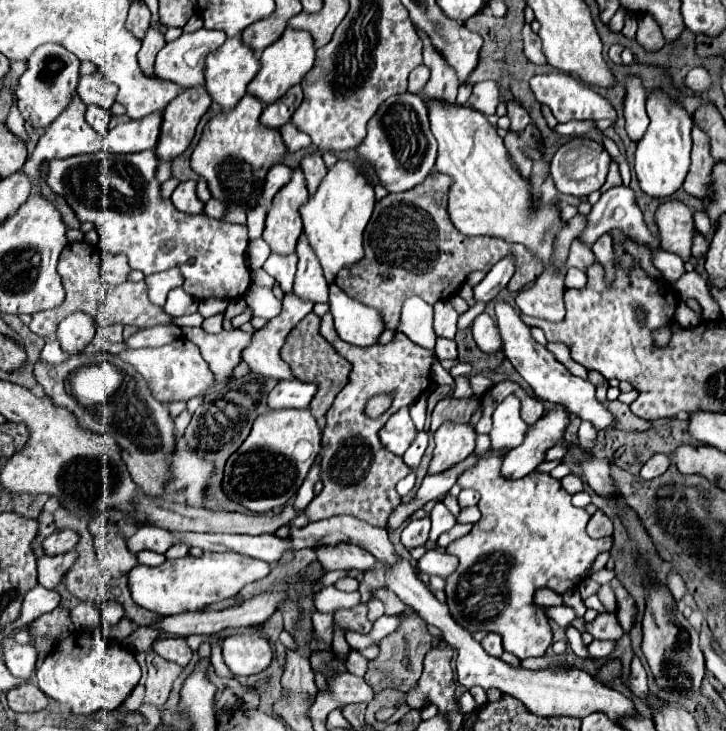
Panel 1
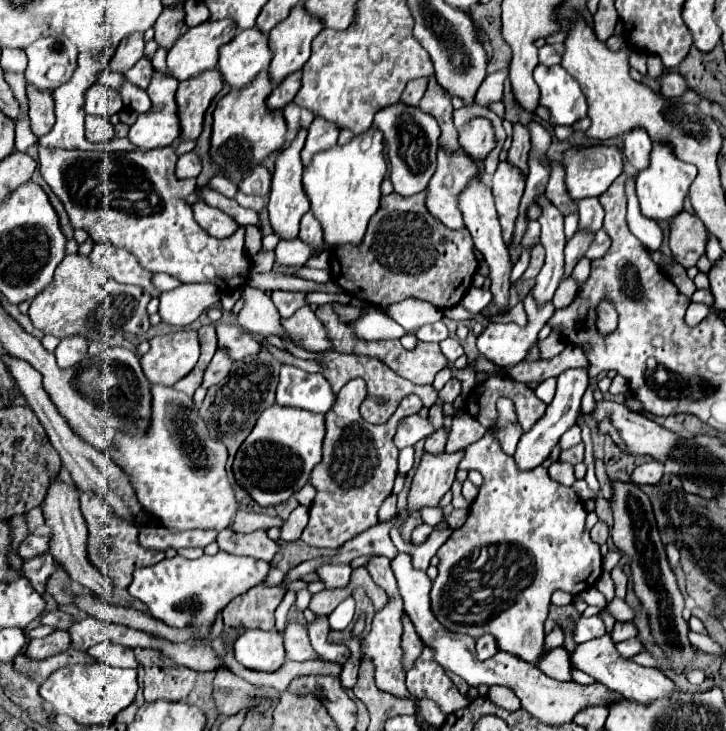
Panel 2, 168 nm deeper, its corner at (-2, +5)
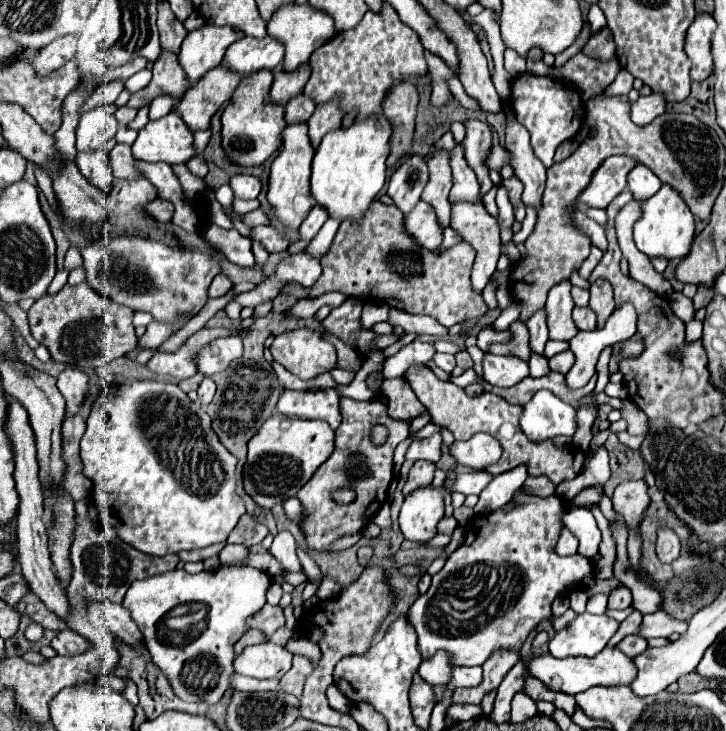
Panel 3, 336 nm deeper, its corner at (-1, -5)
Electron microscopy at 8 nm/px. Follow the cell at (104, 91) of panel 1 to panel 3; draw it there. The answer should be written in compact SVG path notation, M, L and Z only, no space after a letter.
M115 104L103 108L93 108L93 112L83 112L77 126L77 150L93 150L103 146L115 136L119 122L115 120Z

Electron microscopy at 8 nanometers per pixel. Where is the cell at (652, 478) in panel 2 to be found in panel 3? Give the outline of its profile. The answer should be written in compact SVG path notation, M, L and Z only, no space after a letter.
M633 480L633 482L621 482L615 488L613 494L613 508L619 512L629 528L629 542L627 542L627 552L629 552L629 562L633 568L639 566L641 558L641 540L639 540L639 524L643 520L643 512L649 506L649 494L647 494L647 484L645 480Z

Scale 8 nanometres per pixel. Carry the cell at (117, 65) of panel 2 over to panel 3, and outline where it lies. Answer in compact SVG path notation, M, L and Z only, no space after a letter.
M113 80L109 84L103 84L95 90L95 94L85 102L85 106L81 108L81 112L87 112L95 106L103 106L103 104L113 104L117 100L117 96L123 92L125 82L123 80Z

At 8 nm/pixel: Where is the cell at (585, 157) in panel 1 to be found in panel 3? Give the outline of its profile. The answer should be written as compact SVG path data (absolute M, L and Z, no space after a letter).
M611 156L593 174L589 186L579 194L579 204L605 208L627 186L627 172L635 166L635 158Z

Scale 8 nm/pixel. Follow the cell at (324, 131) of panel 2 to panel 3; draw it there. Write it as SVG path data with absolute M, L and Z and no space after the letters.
M329 102L329 104L323 104L323 106L317 106L311 120L307 122L309 126L309 138L311 138L311 144L313 148L317 148L323 140L323 136L327 132L333 132L333 130L339 130L341 126L341 118L345 114L339 110L337 102Z

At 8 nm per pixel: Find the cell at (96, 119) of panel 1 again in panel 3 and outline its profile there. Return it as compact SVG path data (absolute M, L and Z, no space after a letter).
M95 148L95 152L79 152L75 164L83 172L83 176L97 184L103 192L111 190L113 170L109 166L109 156L103 148Z

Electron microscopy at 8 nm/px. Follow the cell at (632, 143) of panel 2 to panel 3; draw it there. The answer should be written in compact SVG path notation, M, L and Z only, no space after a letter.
M637 162L637 166L627 176L627 186L635 200L647 200L661 188L661 180L645 164Z

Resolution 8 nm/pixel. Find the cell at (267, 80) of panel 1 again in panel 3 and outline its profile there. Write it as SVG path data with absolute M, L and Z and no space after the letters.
M289 4L289 6L279 8L279 12L275 12L275 16L269 20L267 32L269 32L269 36L273 36L275 40L279 40L285 46L285 58L281 64L283 72L293 72L293 68L299 68L301 64L305 64L315 48L323 46L327 40L331 40L335 36L331 16L323 14L321 10L311 8L309 4L303 4L303 6Z

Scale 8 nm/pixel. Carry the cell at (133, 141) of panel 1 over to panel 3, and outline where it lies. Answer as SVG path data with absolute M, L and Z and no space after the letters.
M175 114L149 122L139 130L133 144L133 156L145 162L183 164L193 156L193 134L187 124Z

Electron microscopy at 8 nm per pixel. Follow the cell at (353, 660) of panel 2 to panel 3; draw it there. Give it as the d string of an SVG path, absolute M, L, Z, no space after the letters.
M303 636L292 637L287 643L286 648L291 653L303 655L312 662L318 662L321 658L318 645L310 642Z

